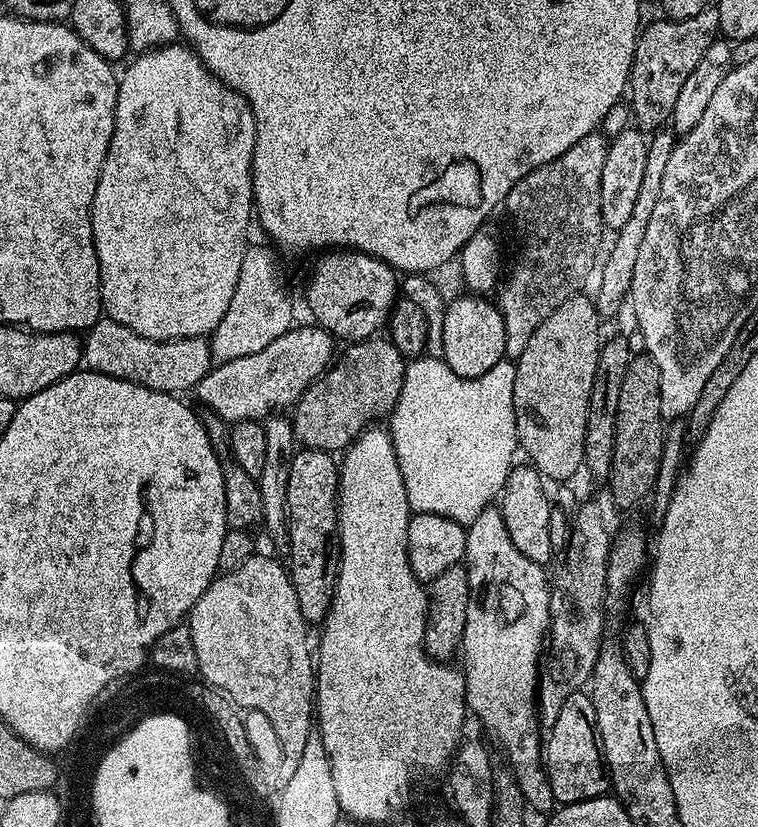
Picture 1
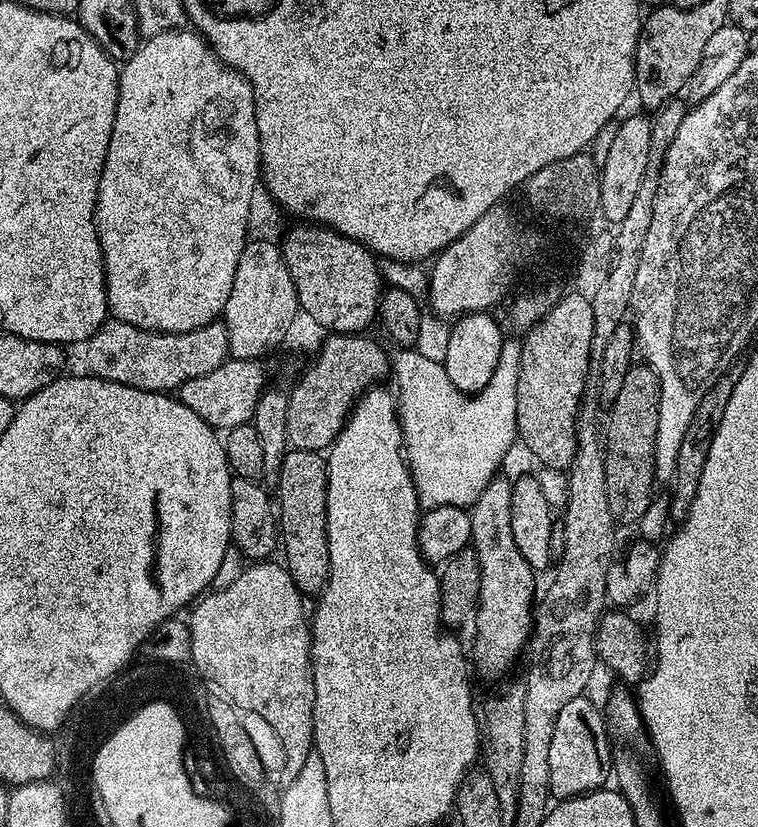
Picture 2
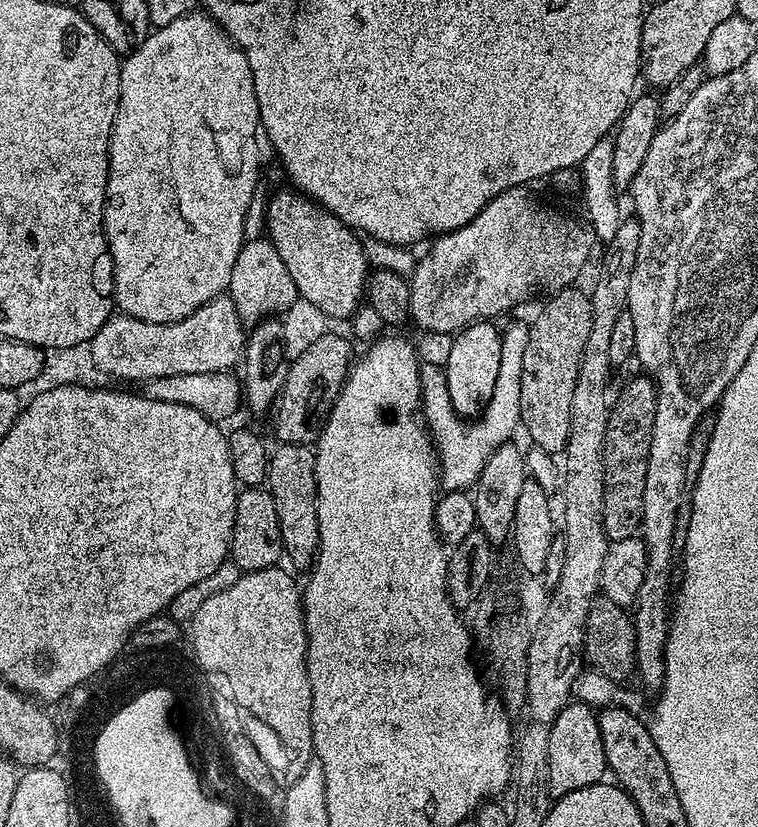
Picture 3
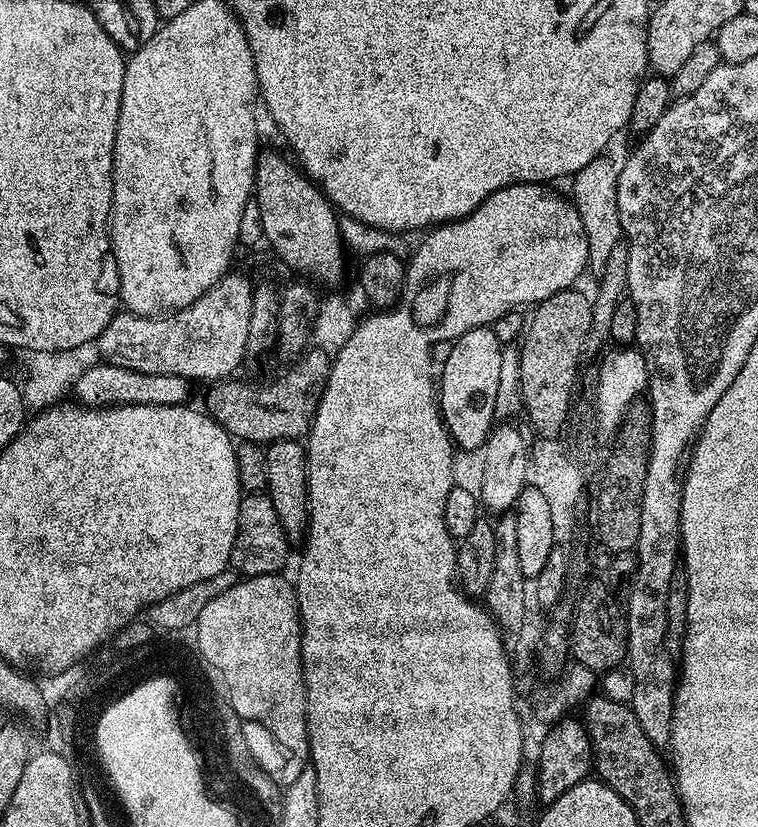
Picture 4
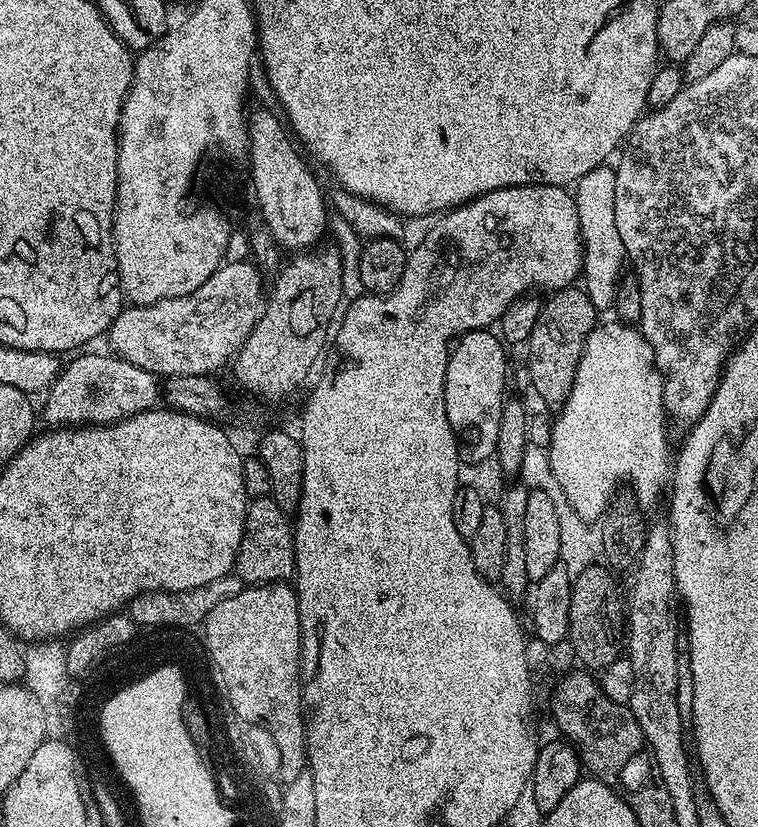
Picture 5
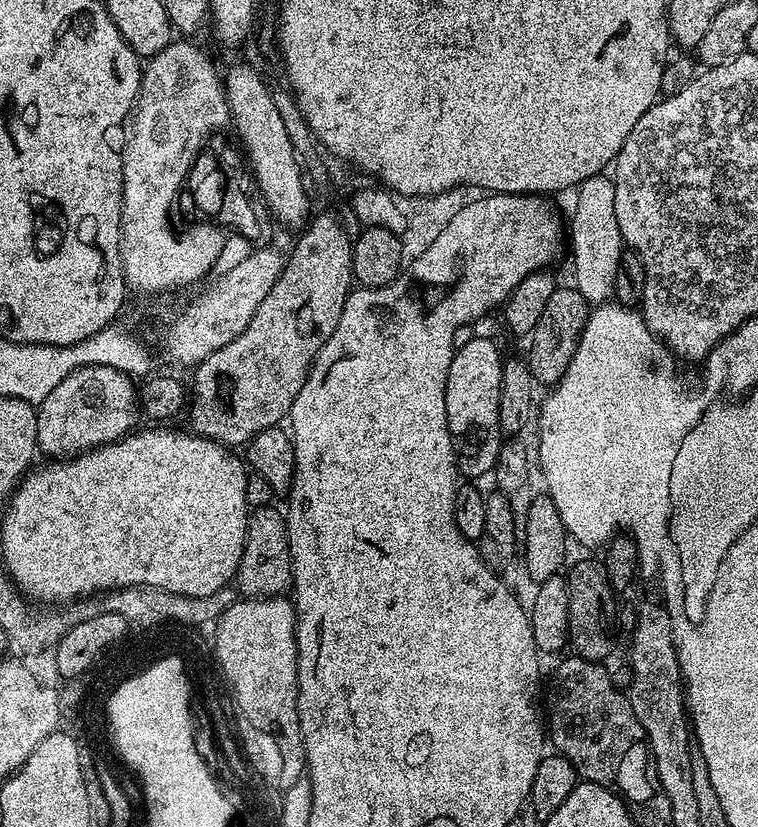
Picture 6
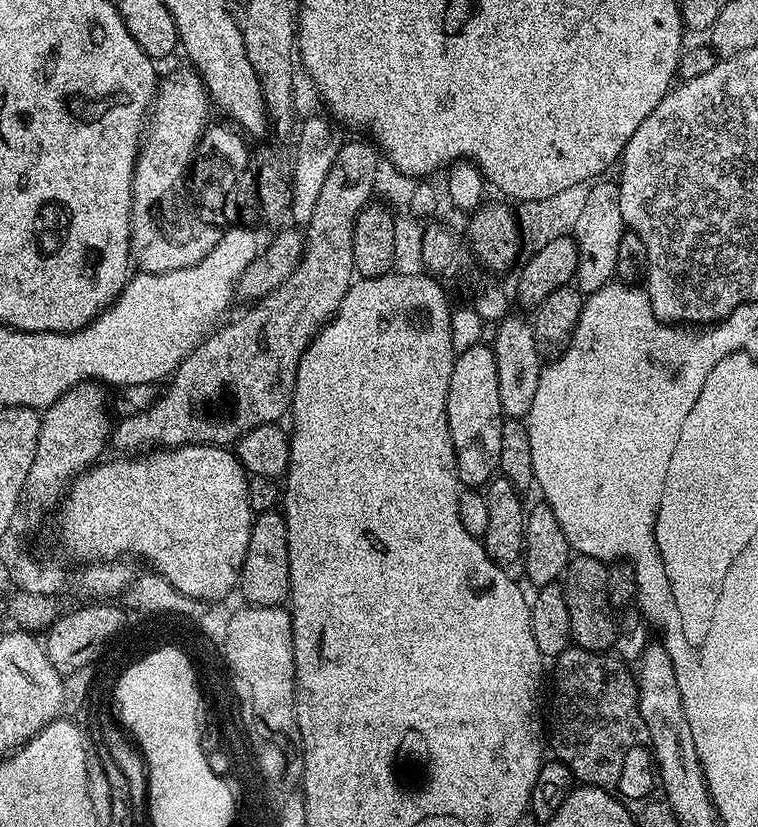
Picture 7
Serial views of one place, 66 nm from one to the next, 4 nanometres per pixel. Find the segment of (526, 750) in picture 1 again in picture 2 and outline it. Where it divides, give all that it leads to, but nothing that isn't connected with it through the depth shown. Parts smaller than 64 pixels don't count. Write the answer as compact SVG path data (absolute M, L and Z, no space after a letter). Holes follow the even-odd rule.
M503 474L493 476L492 481L486 486L486 490L482 490L482 494L478 494L478 498L470 506L468 516L470 518L470 530L472 538L470 547L478 554L478 566L480 567L480 598L476 601L476 611L474 613L474 624L476 620L476 664L474 660L474 668L481 672L484 676L500 676L516 659L521 659L522 653L525 651L528 643L528 637L532 634L532 623L534 621L534 600L532 604L532 595L536 592L536 580L534 577L534 569L528 565L526 558L522 558L518 545L514 543L514 529L510 526L510 506L512 505L512 480L504 477Z

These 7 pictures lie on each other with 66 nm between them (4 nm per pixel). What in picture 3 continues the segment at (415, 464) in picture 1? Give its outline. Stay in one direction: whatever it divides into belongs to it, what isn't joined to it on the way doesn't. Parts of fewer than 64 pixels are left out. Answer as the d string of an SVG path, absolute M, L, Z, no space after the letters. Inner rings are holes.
M421 363L420 402L422 419L438 457L439 487L449 492L471 489L476 482L472 478L472 428L464 428L468 420L461 418L450 402L443 367Z

